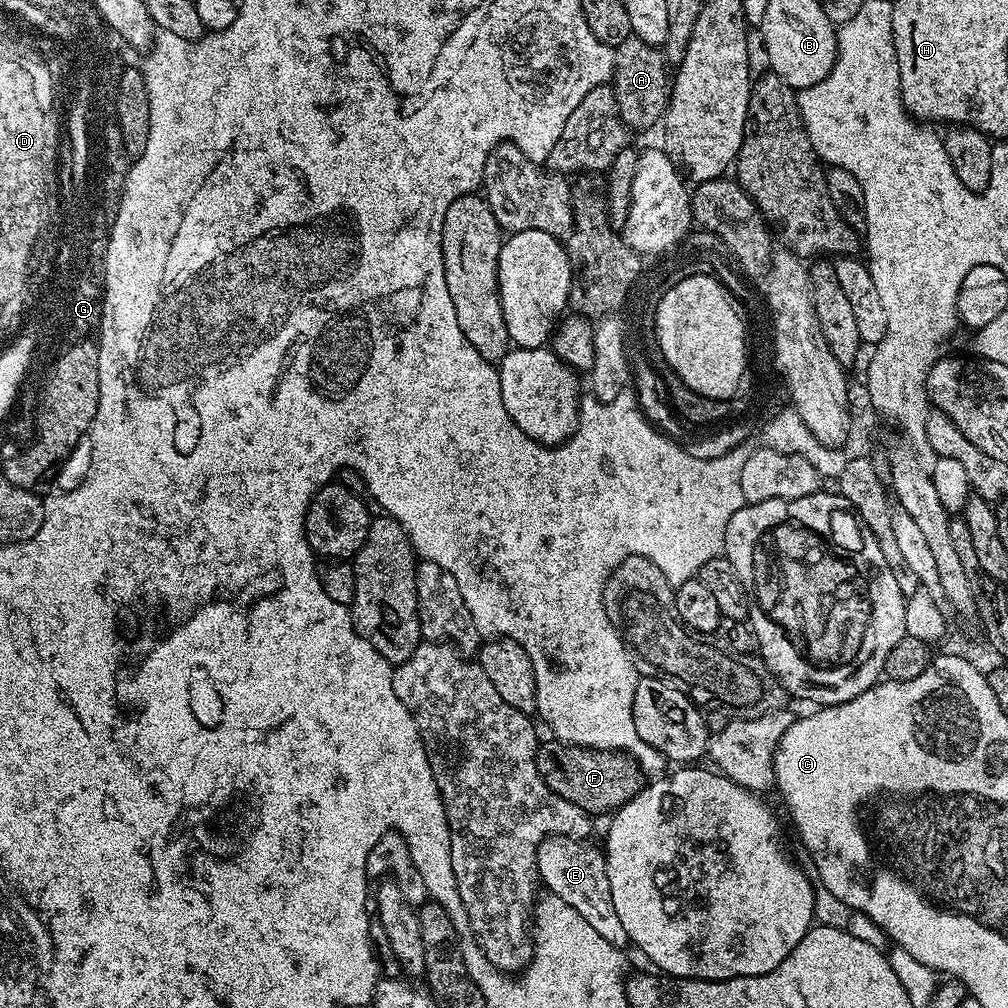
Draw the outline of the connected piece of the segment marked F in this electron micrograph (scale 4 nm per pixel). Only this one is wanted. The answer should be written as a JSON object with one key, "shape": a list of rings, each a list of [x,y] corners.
{"shape":[[[548,738],[545,744],[544,741],[537,743],[536,765],[548,789],[566,798],[566,802],[574,802],[574,806],[593,818],[599,818],[603,812],[615,812],[627,800],[634,798],[646,784],[645,773],[625,753],[583,748],[555,738]]]}

